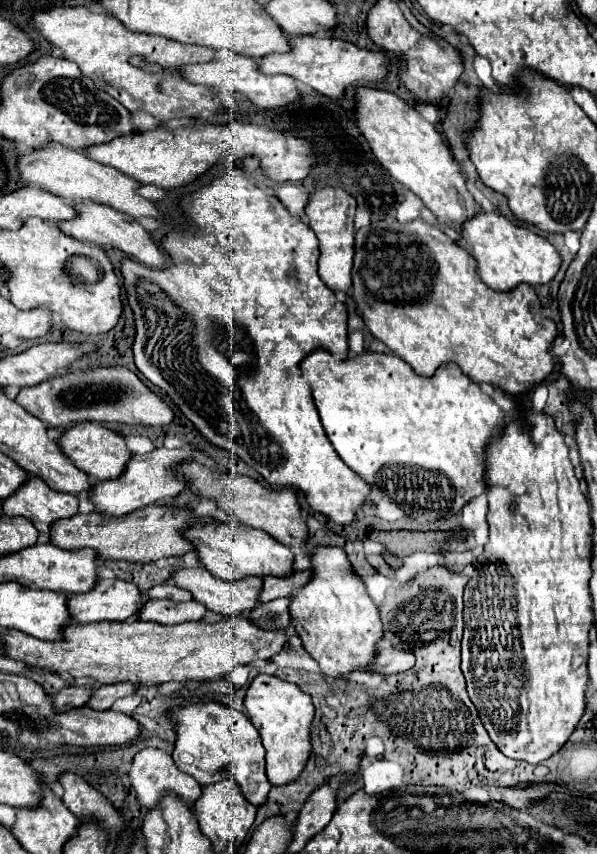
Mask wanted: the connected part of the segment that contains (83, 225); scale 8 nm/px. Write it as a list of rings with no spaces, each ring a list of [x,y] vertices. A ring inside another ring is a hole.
[[[80,201],[74,207],[78,211],[78,217],[74,217],[72,221],[58,223],[58,227],[64,233],[68,233],[70,237],[80,239],[80,241],[90,241],[90,243],[100,245],[100,247],[120,249],[128,257],[134,257],[136,261],[140,261],[140,263],[144,263],[148,267],[154,267],[154,269],[162,269],[166,265],[166,257],[160,251],[160,247],[156,245],[152,235],[148,231],[144,231],[144,227],[134,217],[128,217],[126,213],[120,213],[116,209],[110,209],[108,205],[96,205],[94,201],[86,201],[86,203]]]

